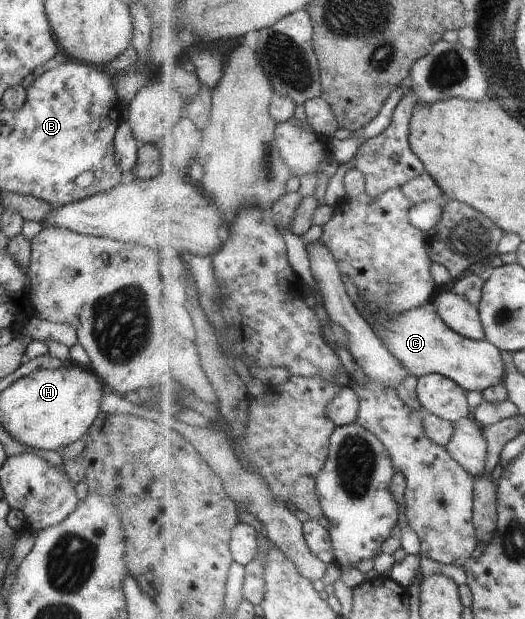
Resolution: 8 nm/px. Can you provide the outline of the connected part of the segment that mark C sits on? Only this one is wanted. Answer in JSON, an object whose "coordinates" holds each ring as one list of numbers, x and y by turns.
{"coordinates":[[422,305,410,309,405,313,400,313,397,317,391,317,390,315,383,317,385,312,382,309,380,309,380,312,372,312,372,314,380,322,380,324,377,324,378,328,374,330,378,338,381,338,386,348,417,378,432,373,446,375,457,382,466,392,468,390,484,392,498,383,504,382,508,367,505,366,502,351,488,340,475,341,458,334,440,318,432,305]]}

